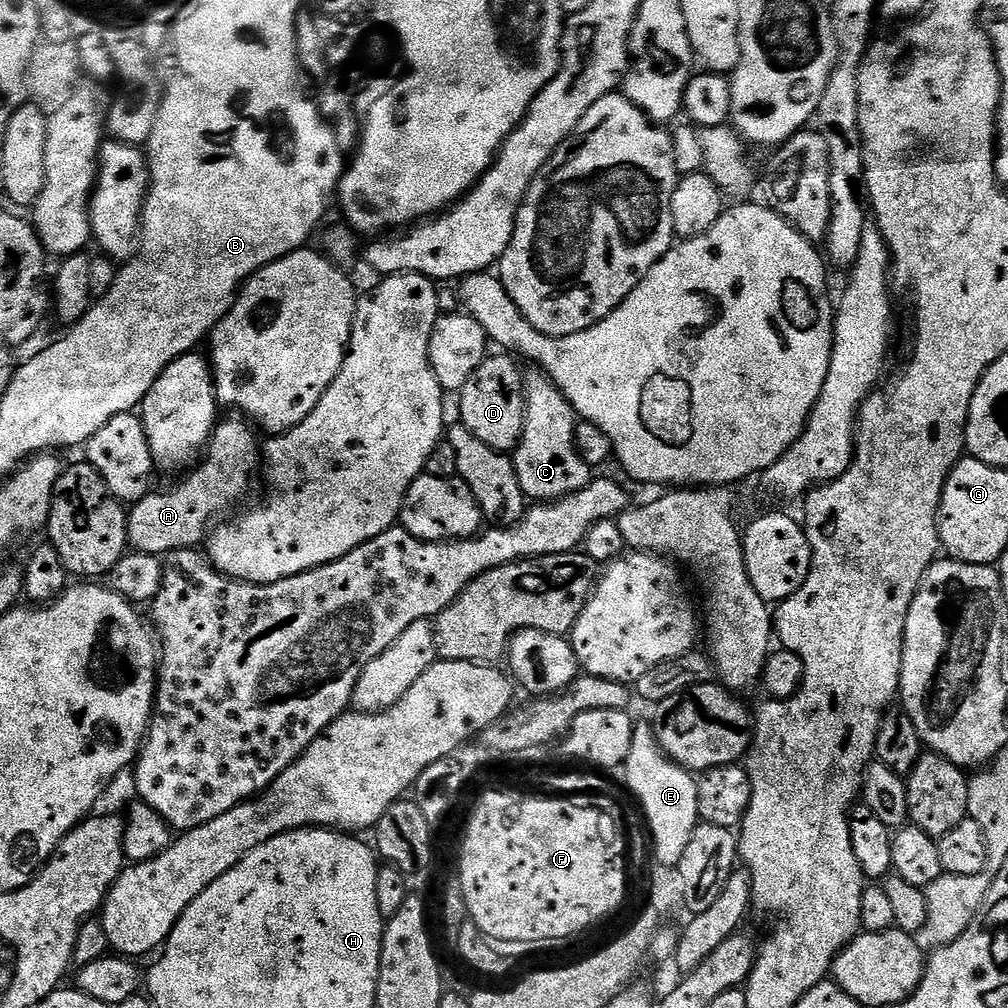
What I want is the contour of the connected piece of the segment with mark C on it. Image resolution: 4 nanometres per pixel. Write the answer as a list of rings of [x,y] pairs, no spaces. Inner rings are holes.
[[[539,370],[531,371],[525,371],[522,376],[524,381],[524,429],[520,435],[520,443],[514,449],[514,463],[518,482],[522,486],[525,497],[532,502],[551,502],[582,490],[594,479],[594,468],[580,457],[577,444],[578,417],[570,406],[570,402],[557,390],[551,378]]]

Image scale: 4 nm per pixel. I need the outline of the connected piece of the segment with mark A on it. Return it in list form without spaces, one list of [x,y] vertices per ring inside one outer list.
[[[221,419],[217,423],[208,442],[206,459],[197,463],[173,492],[152,490],[137,504],[131,505],[128,543],[135,551],[163,557],[179,548],[196,548],[217,519],[215,516],[226,511],[243,494],[252,463],[258,460],[258,440],[256,444],[257,433],[247,419],[236,419],[240,420]]]

